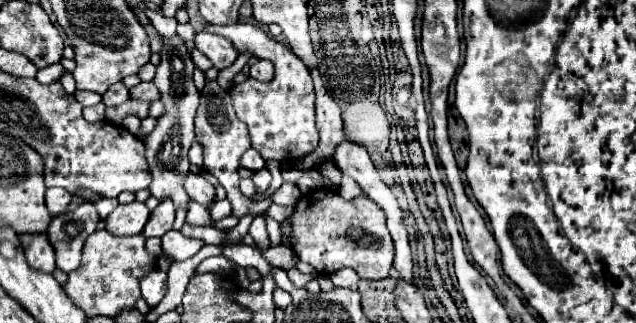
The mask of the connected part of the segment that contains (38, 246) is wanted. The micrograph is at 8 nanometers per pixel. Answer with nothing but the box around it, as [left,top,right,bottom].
[20,234,56,274]

